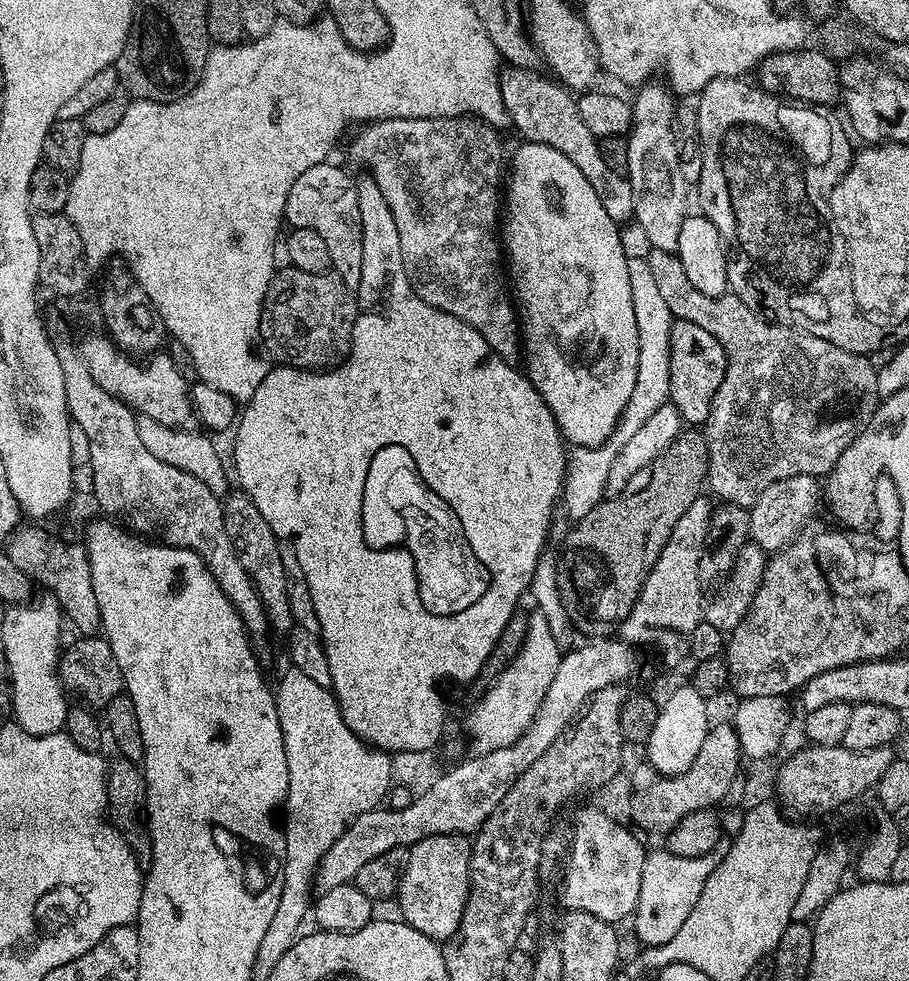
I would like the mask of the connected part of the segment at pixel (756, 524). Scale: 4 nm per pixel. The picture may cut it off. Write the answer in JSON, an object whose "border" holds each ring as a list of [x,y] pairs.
{"border":[[[798,474],[790,478],[782,478],[782,482],[774,482],[766,486],[766,490],[762,490],[762,494],[748,513],[751,543],[758,545],[766,554],[779,552],[809,527],[811,520],[808,519],[815,514],[819,504],[821,507],[822,484],[815,476]]]}

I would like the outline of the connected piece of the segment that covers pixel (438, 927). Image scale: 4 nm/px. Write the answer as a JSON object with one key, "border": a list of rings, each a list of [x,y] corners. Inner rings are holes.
{"border":[[[431,836],[422,838],[422,842],[408,849],[406,870],[400,873],[400,887],[396,889],[395,899],[400,900],[400,912],[404,923],[414,930],[426,934],[437,942],[447,942],[459,932],[462,916],[468,902],[468,886],[470,883],[470,858],[472,857],[472,840],[468,836]]]}

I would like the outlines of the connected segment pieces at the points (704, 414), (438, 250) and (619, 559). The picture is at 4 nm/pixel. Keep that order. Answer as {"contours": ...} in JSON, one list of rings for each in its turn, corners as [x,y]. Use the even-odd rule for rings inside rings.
{"contours":[[[[673,319],[670,330],[670,394],[668,399],[677,408],[680,419],[685,425],[707,424],[714,394],[718,394],[718,386],[722,386],[727,365],[726,350],[722,350],[722,342],[718,342],[714,334],[702,330],[702,326],[694,326],[694,322]]],[[[447,116],[446,118],[418,118],[417,120],[377,120],[359,129],[356,141],[352,144],[352,156],[358,163],[368,163],[367,171],[378,182],[378,190],[382,190],[382,198],[386,198],[386,206],[390,206],[390,214],[394,214],[394,222],[398,222],[398,238],[402,238],[402,262],[406,266],[406,278],[410,278],[412,289],[422,302],[430,302],[438,310],[446,310],[446,314],[454,314],[454,318],[462,318],[466,326],[474,326],[486,342],[506,363],[519,365],[522,360],[522,337],[518,323],[518,312],[506,283],[506,272],[502,267],[502,244],[498,239],[498,220],[496,211],[502,208],[502,172],[500,176],[500,136],[497,129],[491,128],[485,120],[476,116]]],[[[681,430],[653,463],[647,473],[648,481],[637,492],[627,490],[600,501],[586,518],[571,525],[564,540],[564,553],[558,556],[558,590],[560,604],[565,608],[567,619],[581,633],[592,632],[593,637],[608,638],[619,629],[628,616],[654,566],[662,554],[662,546],[670,538],[678,518],[690,510],[690,502],[701,499],[708,478],[708,443],[700,430]]]]}

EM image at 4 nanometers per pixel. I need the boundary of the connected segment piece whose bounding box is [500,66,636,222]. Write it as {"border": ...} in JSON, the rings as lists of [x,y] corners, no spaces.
{"border":[[[508,66],[501,71],[500,89],[502,90],[502,102],[508,111],[511,127],[513,129],[516,127],[524,135],[523,139],[525,141],[533,144],[554,146],[554,150],[562,150],[562,154],[566,154],[566,158],[570,158],[570,162],[574,162],[574,166],[578,166],[578,170],[582,170],[582,174],[586,174],[590,186],[594,186],[594,194],[598,194],[598,198],[602,198],[602,206],[606,206],[606,214],[610,214],[610,218],[617,222],[631,221],[636,211],[636,203],[634,202],[634,194],[627,175],[610,170],[606,166],[598,147],[598,139],[590,132],[586,123],[582,122],[582,117],[576,104],[577,97],[555,79],[547,79],[543,80],[536,73],[536,70],[532,68]]]}

